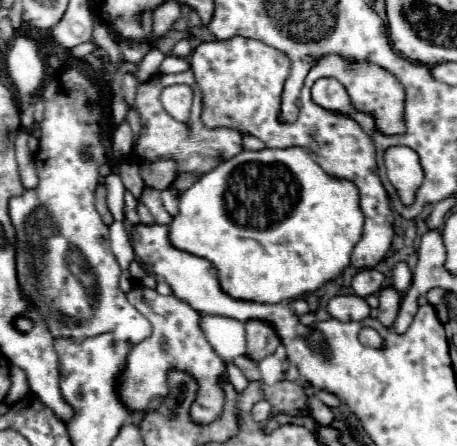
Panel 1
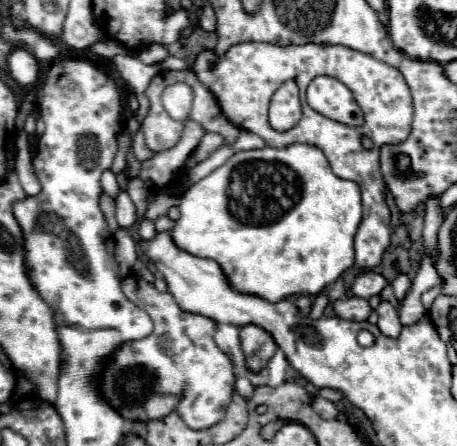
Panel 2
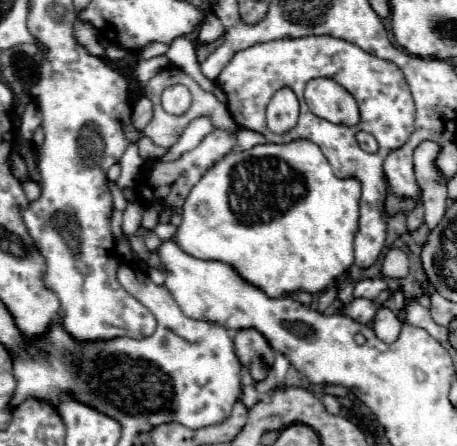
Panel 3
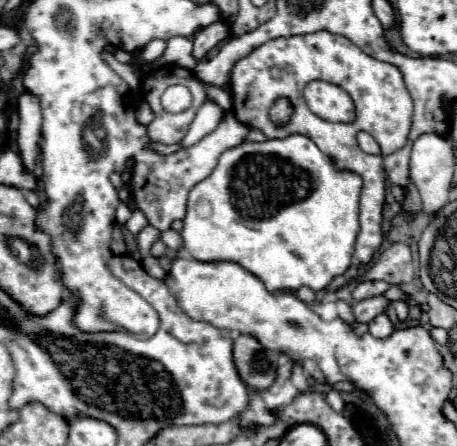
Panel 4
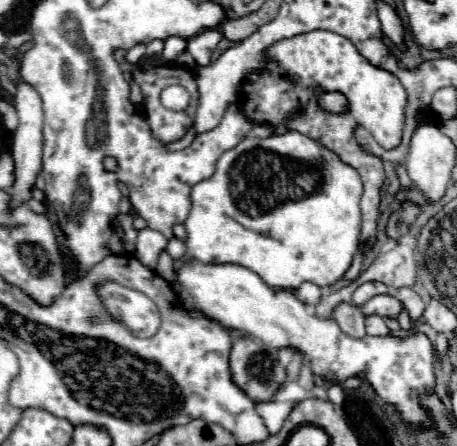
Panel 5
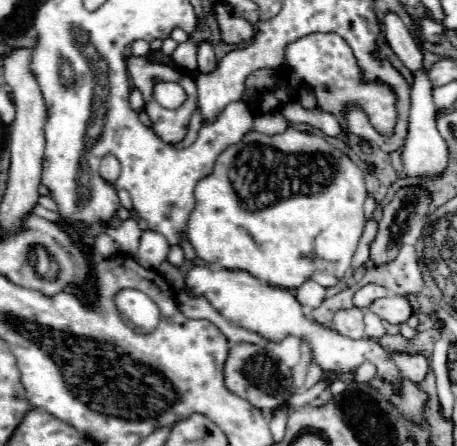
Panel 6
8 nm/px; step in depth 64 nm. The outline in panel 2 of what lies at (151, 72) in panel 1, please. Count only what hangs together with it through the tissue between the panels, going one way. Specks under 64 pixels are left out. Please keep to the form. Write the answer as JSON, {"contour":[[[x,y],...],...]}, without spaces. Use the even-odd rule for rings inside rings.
{"contour":[[[150,44],[150,46],[142,48],[142,52],[138,54],[138,58],[140,58],[144,64],[162,62],[166,56],[168,56],[168,50],[166,50],[166,46],[162,46],[162,44]]]}

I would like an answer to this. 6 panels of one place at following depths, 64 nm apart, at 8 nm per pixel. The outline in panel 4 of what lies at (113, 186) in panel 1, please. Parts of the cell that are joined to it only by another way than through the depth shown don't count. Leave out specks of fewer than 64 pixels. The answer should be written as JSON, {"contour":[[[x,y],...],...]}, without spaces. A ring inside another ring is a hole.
{"contour":[[[132,210],[132,216],[130,216],[130,220],[126,222],[126,230],[128,230],[130,234],[138,234],[142,228],[146,228],[146,224],[148,224],[148,220],[144,218],[144,214],[142,214],[140,210]]]}

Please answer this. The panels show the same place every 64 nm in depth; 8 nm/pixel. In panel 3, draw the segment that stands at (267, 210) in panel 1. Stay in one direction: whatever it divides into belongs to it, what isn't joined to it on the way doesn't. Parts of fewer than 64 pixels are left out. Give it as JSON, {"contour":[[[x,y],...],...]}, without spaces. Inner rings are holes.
{"contour":[[[292,140],[292,142],[286,142],[286,144],[270,144],[270,142],[266,142],[266,144],[260,144],[260,146],[254,146],[254,148],[250,148],[250,150],[242,150],[242,152],[230,152],[230,154],[226,154],[226,156],[224,156],[224,158],[222,158],[222,160],[220,160],[220,162],[218,162],[218,164],[216,164],[216,166],[212,166],[212,168],[210,168],[210,170],[208,170],[208,174],[206,174],[206,176],[204,176],[204,178],[202,178],[202,180],[200,180],[200,182],[198,182],[198,184],[196,184],[196,186],[194,186],[194,188],[192,188],[192,190],[190,190],[190,194],[188,194],[188,198],[186,198],[186,202],[184,202],[184,208],[182,208],[182,210],[184,210],[184,212],[182,212],[182,224],[180,224],[180,226],[178,226],[178,232],[176,232],[176,244],[178,244],[178,246],[180,246],[180,248],[182,248],[182,250],[184,250],[184,252],[188,252],[188,254],[190,254],[190,256],[194,256],[194,258],[202,258],[202,260],[220,260],[220,262],[226,262],[226,264],[230,264],[230,266],[232,266],[232,268],[236,268],[236,270],[238,270],[238,274],[240,274],[240,276],[242,276],[242,278],[244,278],[244,280],[248,280],[248,282],[252,282],[252,284],[256,284],[256,286],[258,286],[258,288],[262,288],[262,290],[264,290],[264,292],[266,292],[266,294],[268,294],[268,296],[270,296],[270,298],[278,298],[278,296],[284,296],[284,294],[292,294],[292,292],[298,292],[298,290],[306,290],[306,288],[308,288],[308,292],[312,292],[312,294],[318,294],[318,292],[322,292],[322,290],[324,290],[324,288],[326,288],[326,286],[328,286],[328,284],[330,284],[330,282],[332,282],[332,280],[334,280],[334,278],[336,278],[336,276],[340,276],[340,274],[342,274],[342,272],[346,272],[346,270],[348,270],[348,268],[350,268],[350,266],[352,266],[352,264],[354,264],[354,246],[352,246],[352,242],[354,242],[354,234],[356,234],[356,232],[358,232],[358,202],[360,202],[360,182],[358,182],[358,180],[356,180],[356,178],[336,178],[336,176],[334,176],[334,174],[332,174],[332,168],[330,168],[330,164],[328,164],[328,160],[326,160],[326,158],[324,158],[324,154],[322,154],[322,152],[320,152],[320,148],[318,148],[318,146],[316,146],[316,144],[312,144],[312,142],[310,142],[310,140]],[[278,218],[280,218],[280,222],[282,222],[282,226],[278,226],[278,224],[274,224],[274,228],[268,228],[268,222],[272,222],[272,220],[278,220]],[[278,246],[280,246],[280,266],[276,266],[276,264],[274,264],[274,266],[272,266],[272,264],[266,264],[266,262],[264,262],[264,260],[262,260],[262,258],[266,258],[266,256],[270,256],[270,254],[272,254],[272,252],[276,252],[276,250],[278,250]]]}

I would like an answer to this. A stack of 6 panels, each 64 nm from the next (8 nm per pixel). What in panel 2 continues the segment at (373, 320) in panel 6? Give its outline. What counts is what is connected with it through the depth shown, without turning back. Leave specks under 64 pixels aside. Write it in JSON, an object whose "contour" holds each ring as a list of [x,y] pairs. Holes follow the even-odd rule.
{"contour":[[[380,302],[380,306],[376,308],[376,314],[378,314],[376,324],[378,324],[380,332],[384,332],[384,336],[392,336],[392,338],[400,336],[402,324],[400,324],[396,308],[390,302]]]}

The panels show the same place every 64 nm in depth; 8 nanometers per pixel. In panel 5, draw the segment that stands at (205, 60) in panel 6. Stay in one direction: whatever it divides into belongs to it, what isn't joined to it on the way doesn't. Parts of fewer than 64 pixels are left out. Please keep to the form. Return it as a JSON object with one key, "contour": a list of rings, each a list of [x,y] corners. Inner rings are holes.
{"contour":[[[206,30],[200,36],[194,36],[188,40],[188,50],[194,56],[198,66],[210,64],[212,62],[212,50],[216,48],[216,44],[222,40],[222,34],[216,30]]]}

